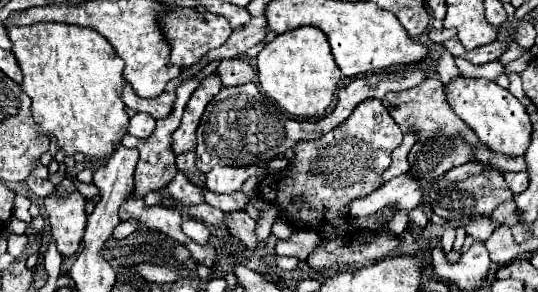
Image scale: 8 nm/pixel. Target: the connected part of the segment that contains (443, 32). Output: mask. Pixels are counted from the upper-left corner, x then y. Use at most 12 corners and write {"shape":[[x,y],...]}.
{"shape":[[432,28],[428,32],[430,40],[436,44],[446,42],[456,34],[448,28]]}

